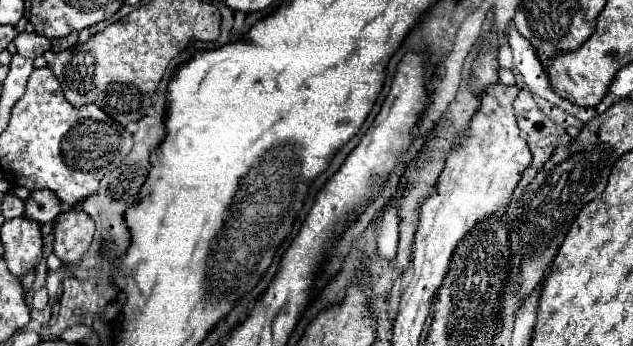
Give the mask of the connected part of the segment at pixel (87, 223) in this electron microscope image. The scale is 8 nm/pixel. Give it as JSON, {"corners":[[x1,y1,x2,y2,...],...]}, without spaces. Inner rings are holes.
{"corners":[[67,211,67,213,61,213,55,221,57,221,55,233,53,233,55,255,65,265,79,263,93,239,93,231,95,231,93,219,83,211,81,213]]}

